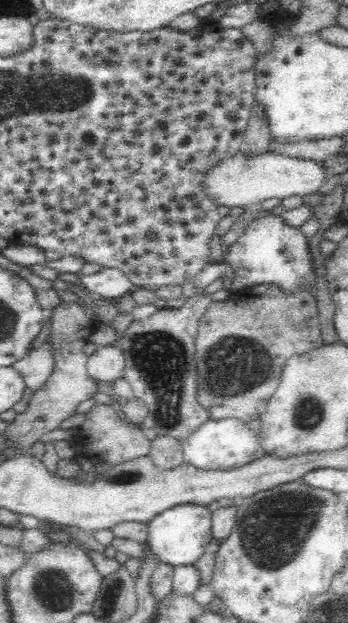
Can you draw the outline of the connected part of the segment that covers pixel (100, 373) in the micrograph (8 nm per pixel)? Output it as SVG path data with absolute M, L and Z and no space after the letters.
M110 343L106 346L97 346L94 353L89 355L86 369L91 378L96 381L112 383L123 379L125 372L125 357L122 349Z

